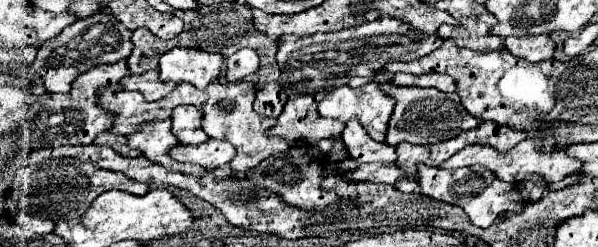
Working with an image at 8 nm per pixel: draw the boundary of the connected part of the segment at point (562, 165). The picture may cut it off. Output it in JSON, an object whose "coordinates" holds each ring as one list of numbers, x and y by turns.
{"coordinates":[[545,134,541,140,539,138,527,138,521,144,517,144,515,148,511,148,509,152,495,152,489,146,481,146,481,144,469,144,463,150,459,150,457,154,453,154,449,160,441,162,439,168,443,170,457,170,463,166,483,166,491,172,495,172,495,176,503,182,521,182,525,180,529,174,539,174,543,176,547,182,559,182,561,178,579,172,581,168,581,160,577,158,569,158,565,156,565,150,555,152,555,140,551,134]]}

